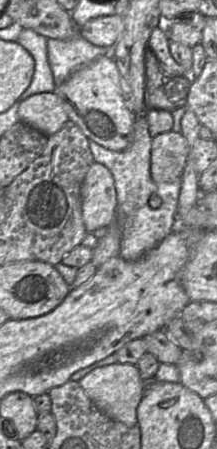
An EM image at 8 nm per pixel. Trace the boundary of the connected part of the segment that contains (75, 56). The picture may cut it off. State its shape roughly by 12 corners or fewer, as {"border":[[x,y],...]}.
{"border":[[82,36],[48,39],[56,87],[112,48]]}

